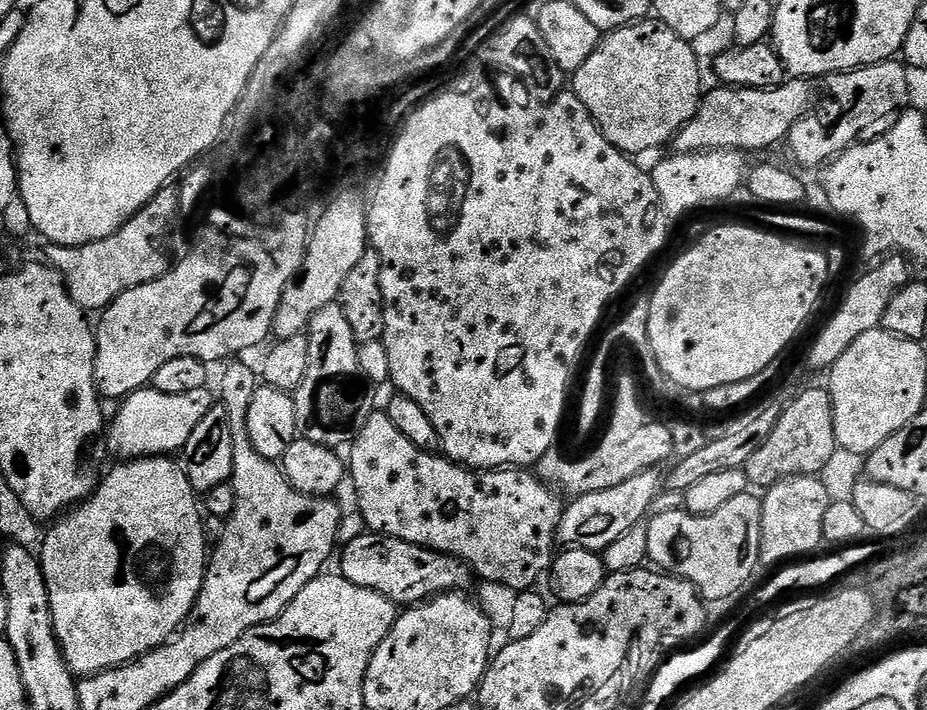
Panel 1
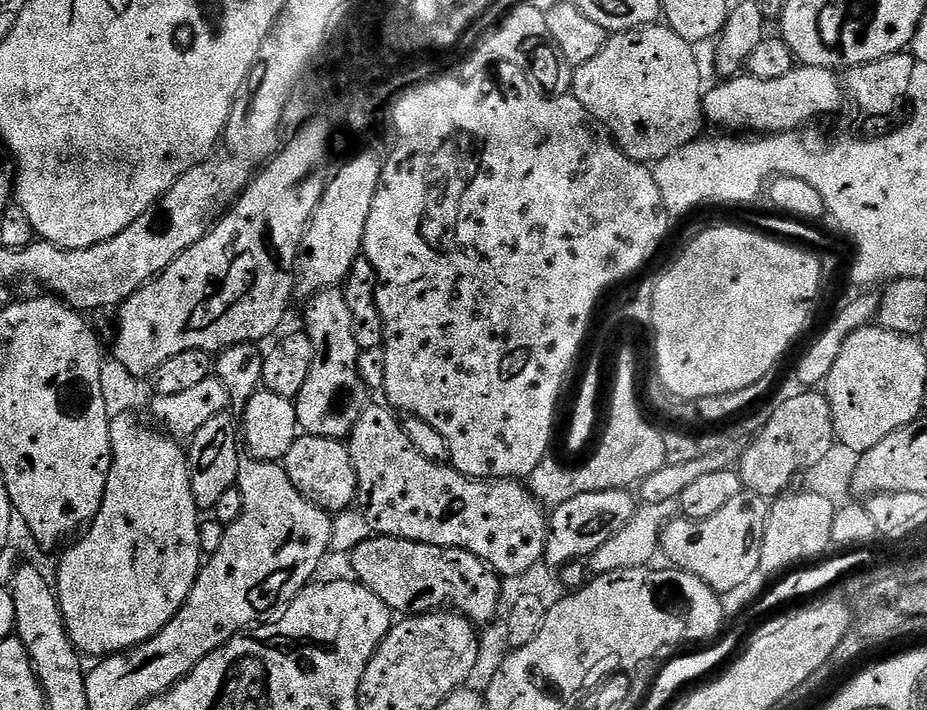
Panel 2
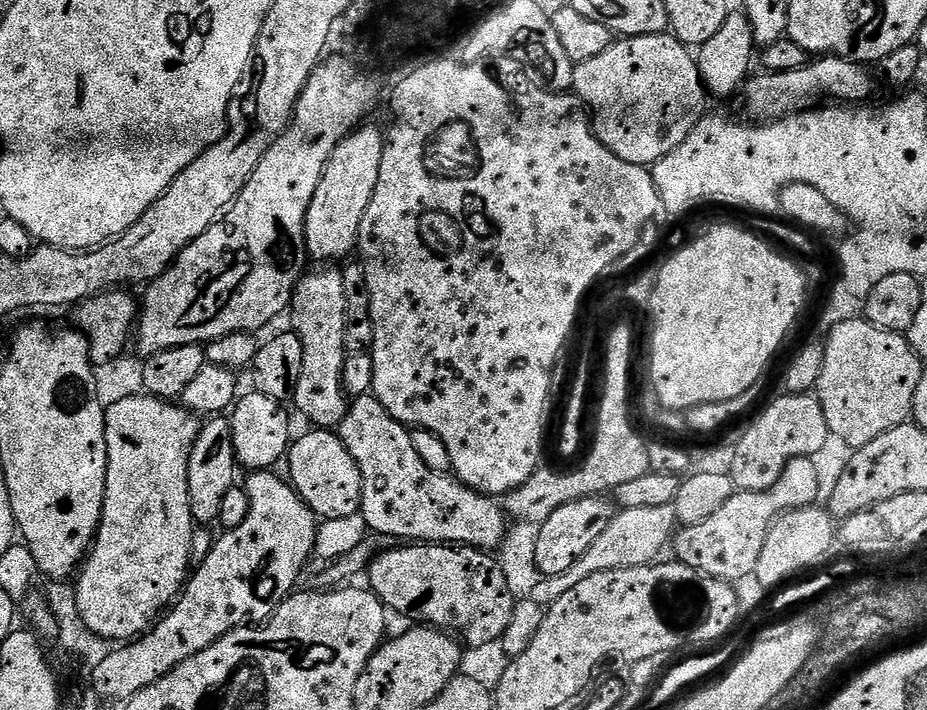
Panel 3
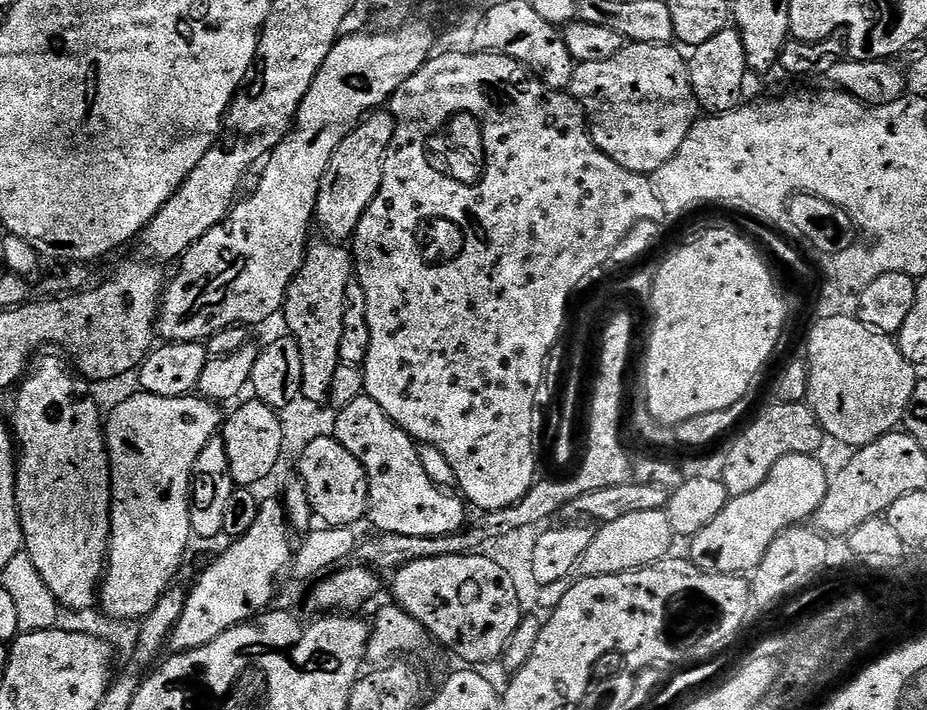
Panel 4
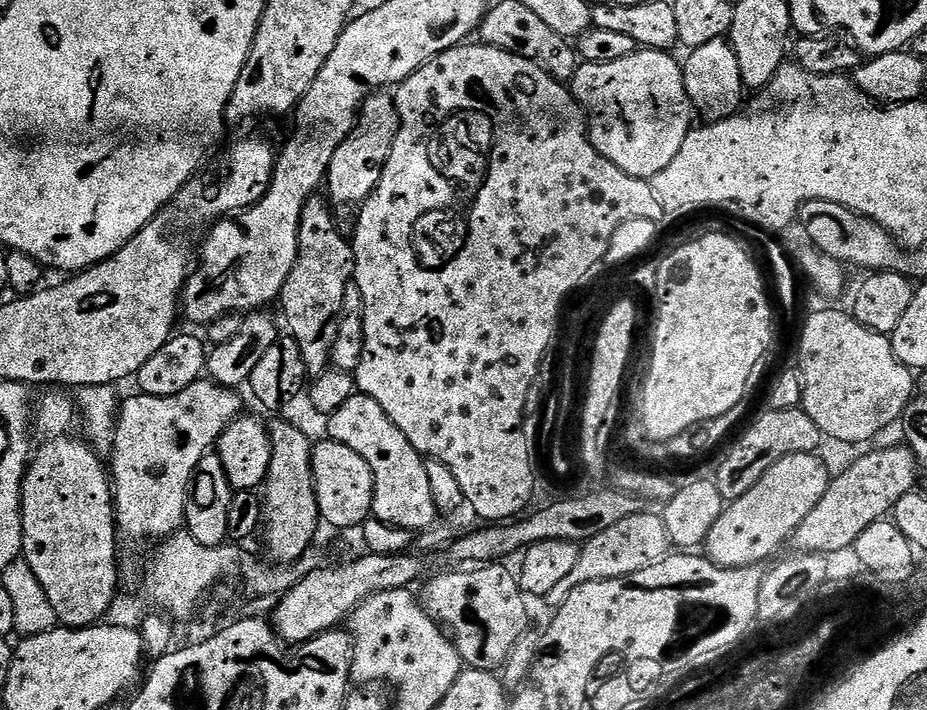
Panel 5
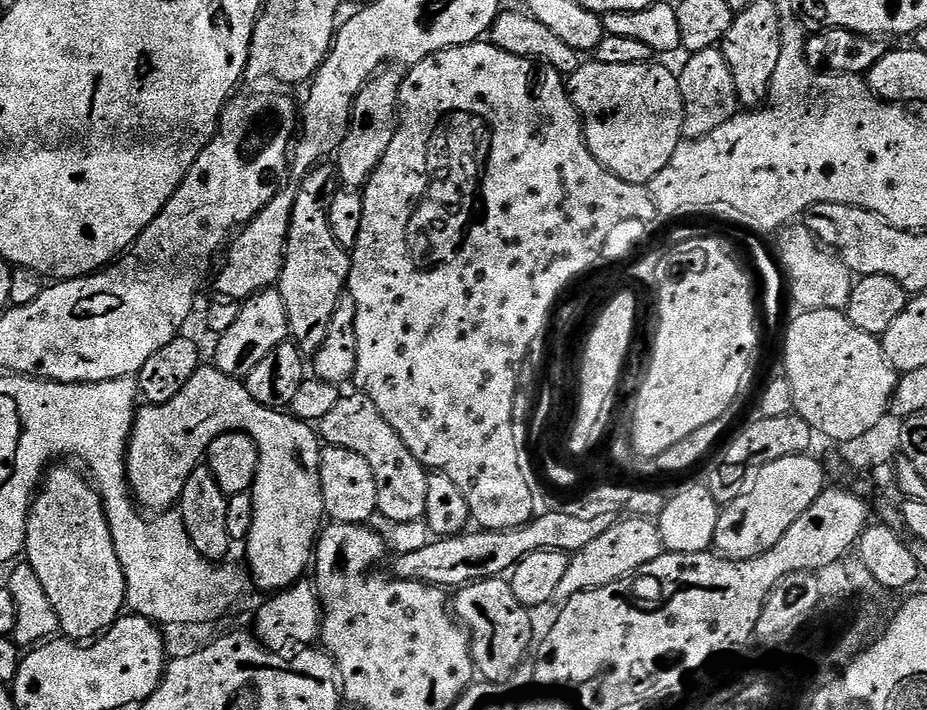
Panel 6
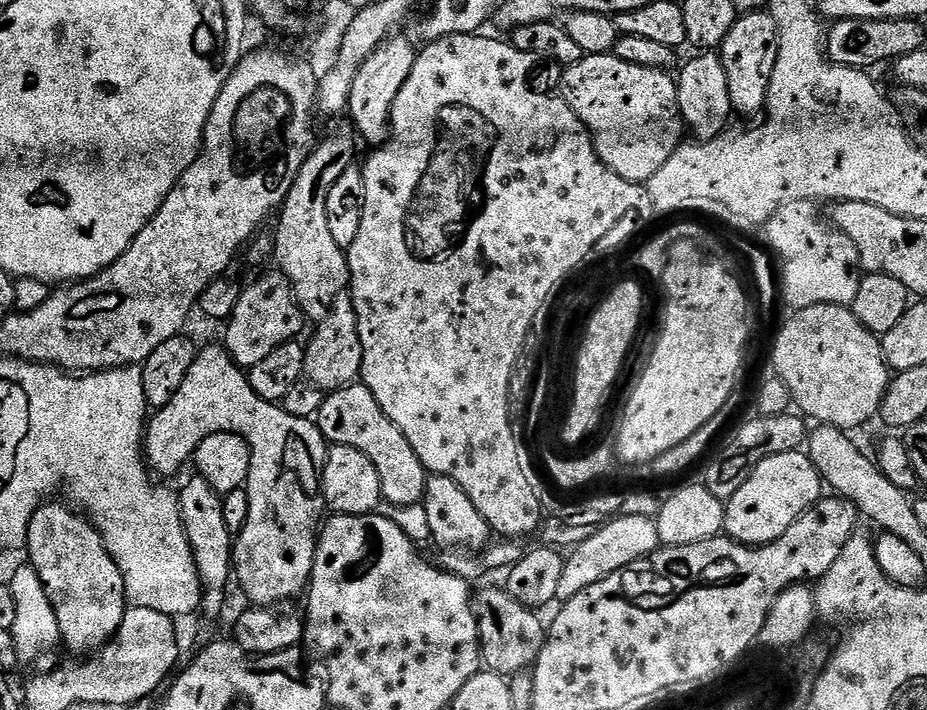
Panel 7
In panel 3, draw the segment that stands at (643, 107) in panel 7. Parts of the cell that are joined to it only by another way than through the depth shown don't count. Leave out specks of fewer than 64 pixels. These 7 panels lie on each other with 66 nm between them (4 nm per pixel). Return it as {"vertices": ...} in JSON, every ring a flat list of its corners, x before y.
{"vertices":[[671,34,663,36,629,36,615,41,596,58,576,64,571,91,579,96,590,113,594,135,610,151,618,154,622,162,651,166,666,158,694,130,694,126,705,115,704,79,700,76,700,66,689,45,683,44]]}

